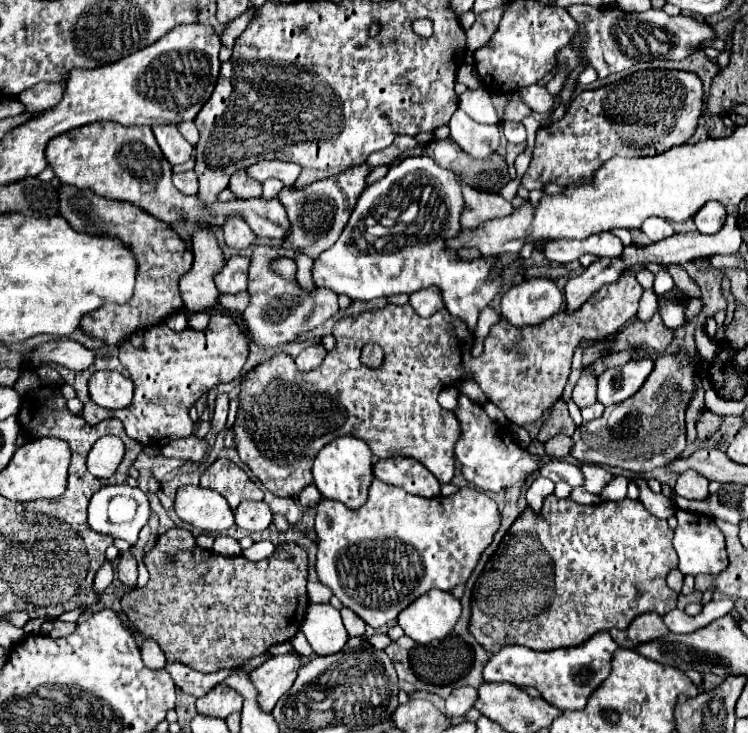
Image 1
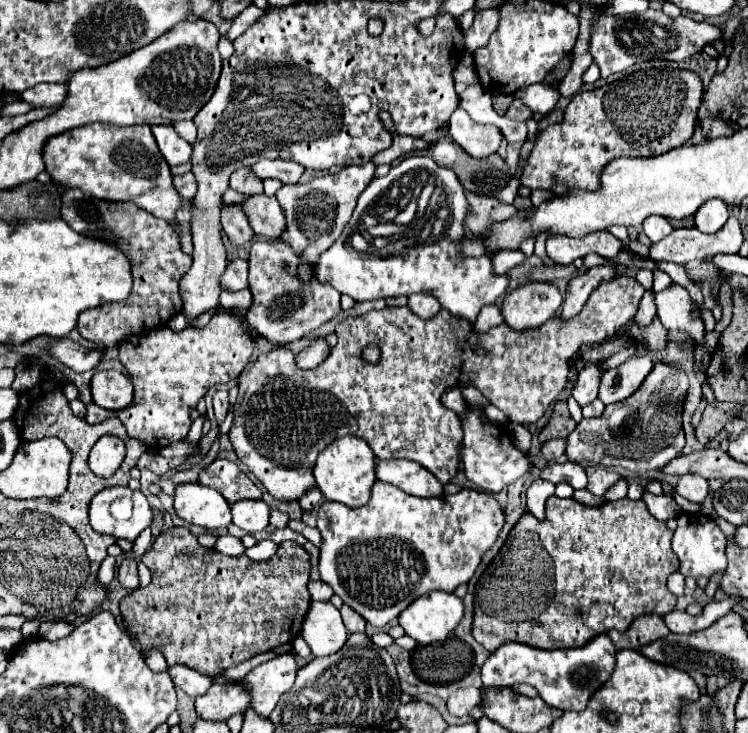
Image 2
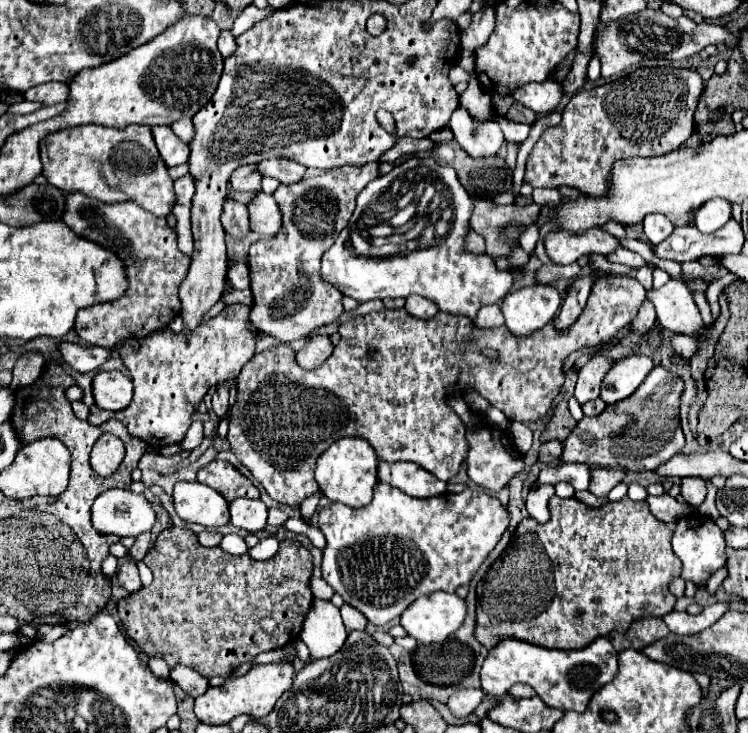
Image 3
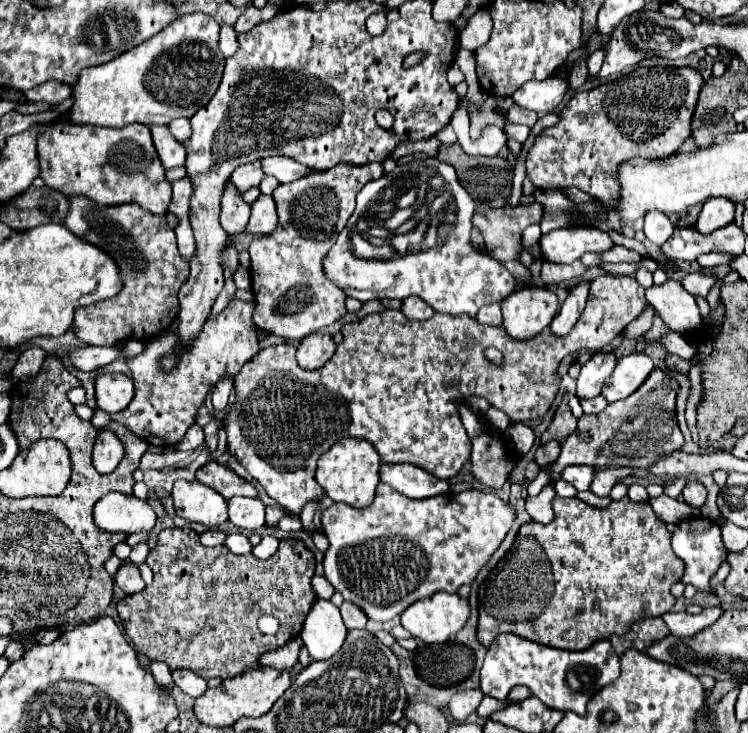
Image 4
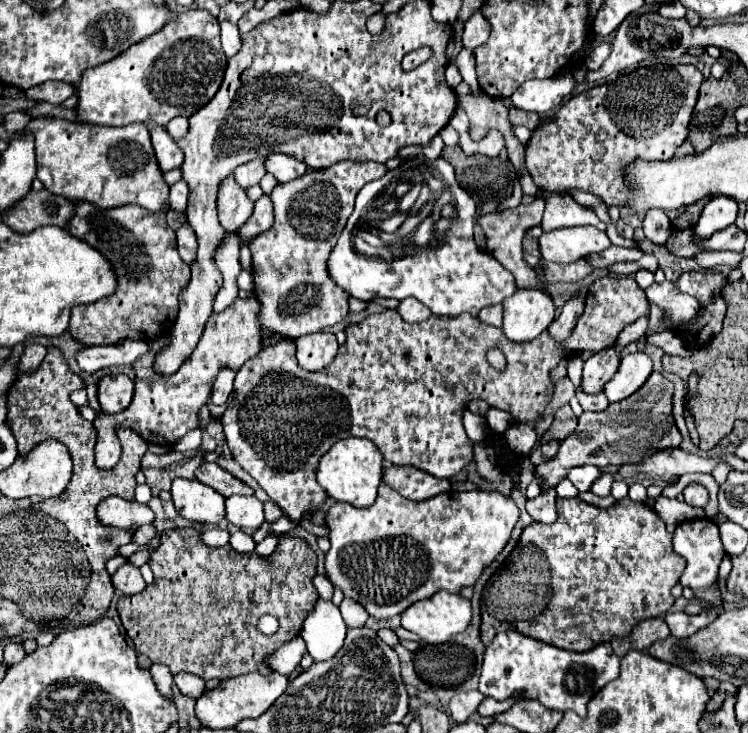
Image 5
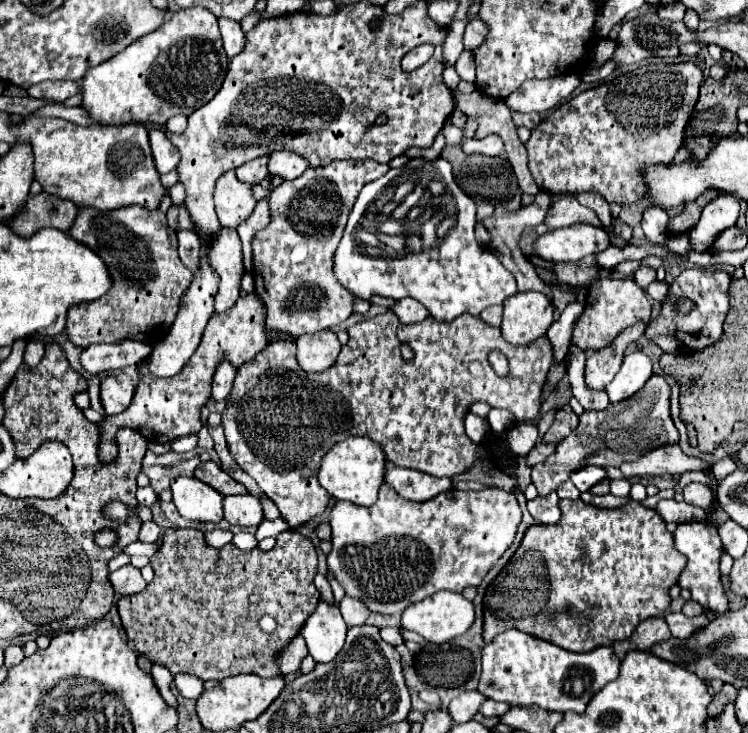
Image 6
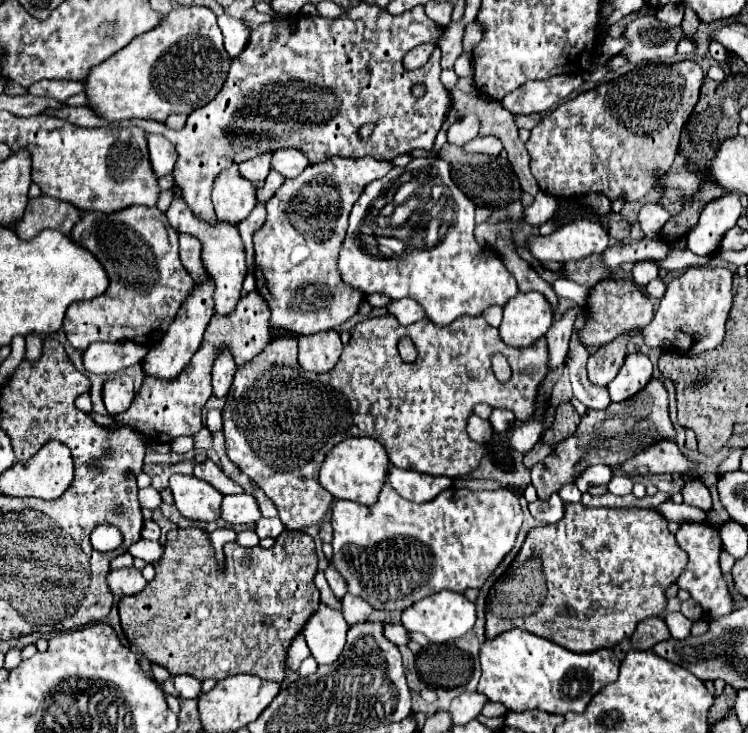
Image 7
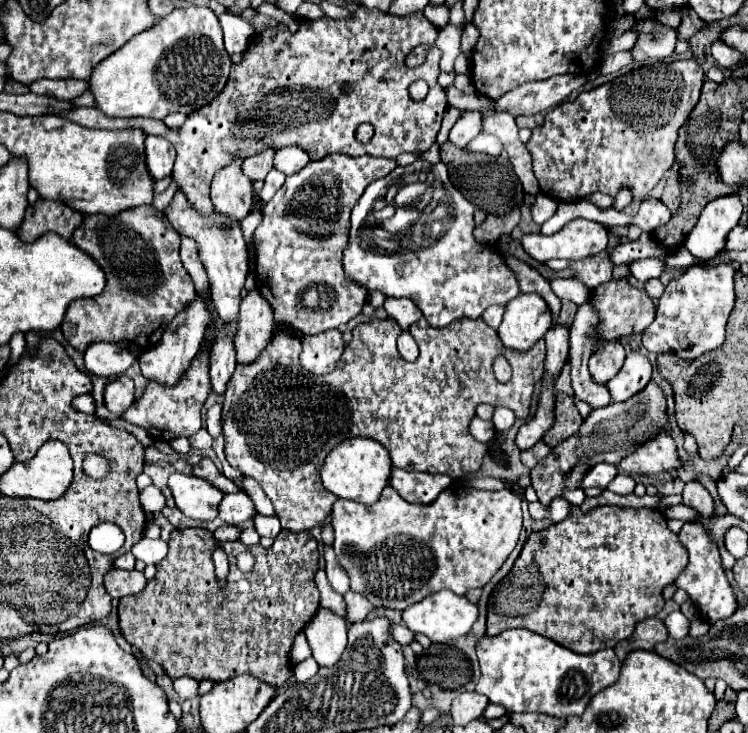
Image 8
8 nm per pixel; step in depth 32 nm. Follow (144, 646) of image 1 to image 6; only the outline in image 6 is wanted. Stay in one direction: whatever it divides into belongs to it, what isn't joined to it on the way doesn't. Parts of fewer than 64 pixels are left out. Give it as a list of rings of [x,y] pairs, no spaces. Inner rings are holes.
[[[154,664],[154,666],[152,666],[152,678],[154,678],[154,682],[158,684],[160,694],[166,698],[166,702],[170,702],[170,706],[176,708],[176,696],[174,696],[172,690],[170,690],[170,684],[172,684],[172,674],[170,674],[170,670],[168,670],[166,666]]]

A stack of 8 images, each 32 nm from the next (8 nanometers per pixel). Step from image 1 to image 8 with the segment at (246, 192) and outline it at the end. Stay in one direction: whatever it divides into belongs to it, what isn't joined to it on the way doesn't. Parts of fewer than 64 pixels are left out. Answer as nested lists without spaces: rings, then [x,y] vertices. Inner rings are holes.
[[[268,148],[268,150],[252,156],[252,158],[246,158],[246,160],[242,162],[242,172],[244,172],[252,182],[264,180],[266,174],[272,170],[272,160],[274,160],[274,150]]]

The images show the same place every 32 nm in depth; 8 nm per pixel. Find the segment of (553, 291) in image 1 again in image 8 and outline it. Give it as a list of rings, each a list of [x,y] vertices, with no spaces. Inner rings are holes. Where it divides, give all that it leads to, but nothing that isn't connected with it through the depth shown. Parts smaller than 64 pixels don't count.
[[[520,294],[510,300],[504,310],[504,320],[498,328],[498,336],[506,348],[528,350],[532,348],[552,326],[552,312],[544,304],[542,296]]]

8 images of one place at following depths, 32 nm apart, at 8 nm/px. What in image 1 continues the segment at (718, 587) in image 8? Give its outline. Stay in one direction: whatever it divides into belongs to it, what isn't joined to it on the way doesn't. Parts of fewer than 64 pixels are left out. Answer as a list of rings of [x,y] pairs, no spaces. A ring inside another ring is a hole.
[[[676,510],[676,530],[674,530],[674,550],[680,558],[680,572],[682,574],[720,574],[728,566],[728,554],[724,546],[724,536],[714,524],[712,518],[702,514],[692,514],[686,510]]]

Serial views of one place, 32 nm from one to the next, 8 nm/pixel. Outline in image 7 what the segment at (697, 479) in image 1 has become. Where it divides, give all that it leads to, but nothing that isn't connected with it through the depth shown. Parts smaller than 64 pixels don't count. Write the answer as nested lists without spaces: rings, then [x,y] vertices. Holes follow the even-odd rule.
[[[700,480],[688,482],[688,484],[682,488],[682,496],[684,496],[684,502],[686,502],[686,504],[698,506],[698,508],[702,508],[704,512],[708,512],[708,510],[712,508],[710,490],[708,490]]]

